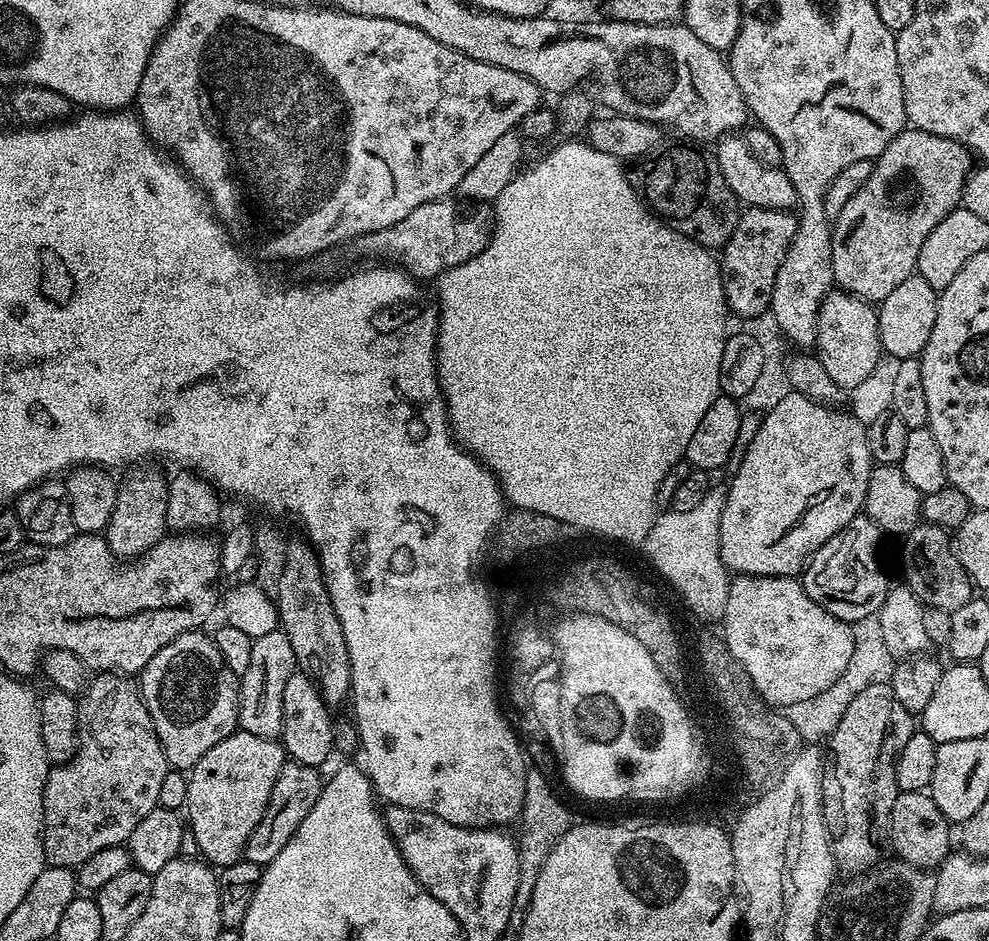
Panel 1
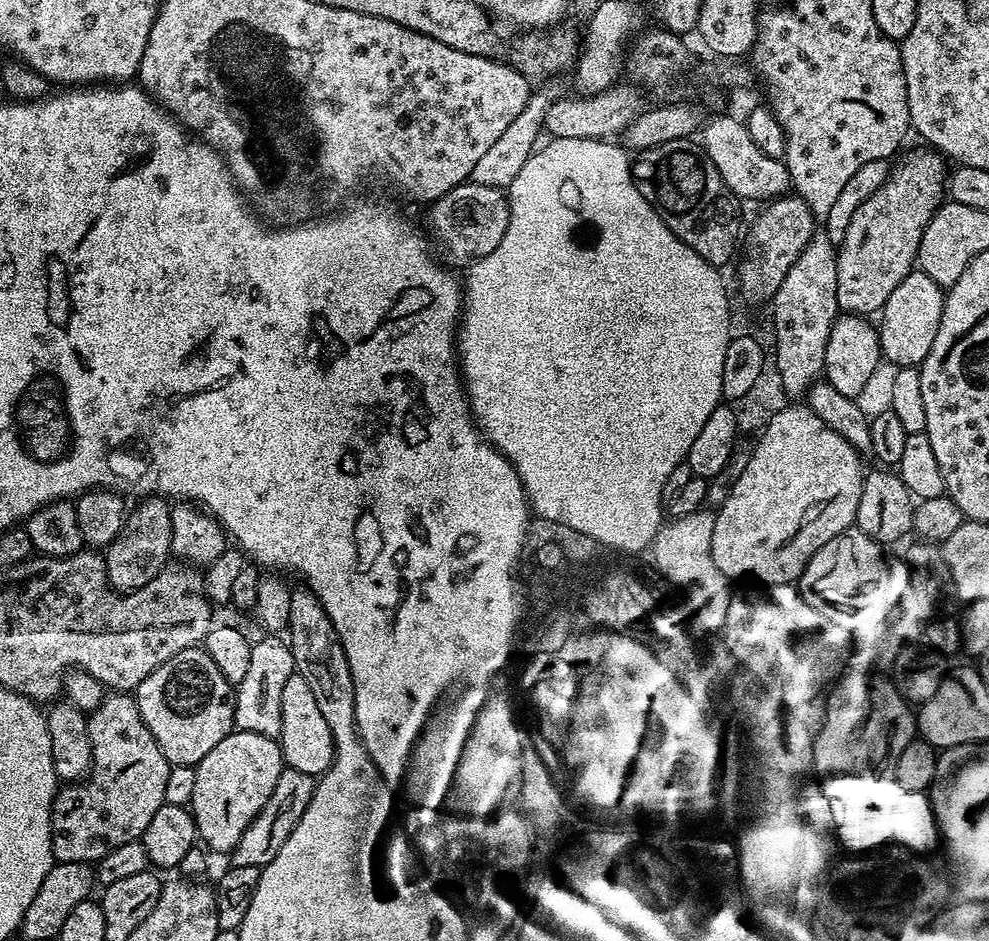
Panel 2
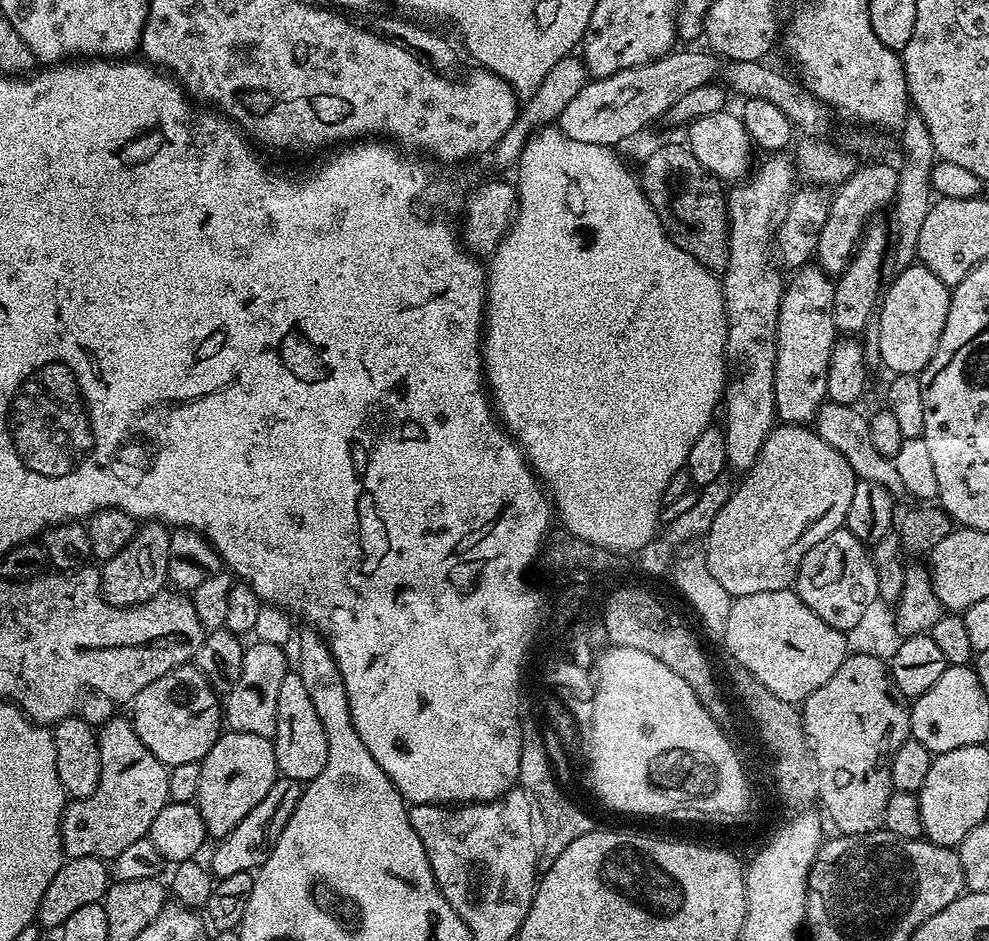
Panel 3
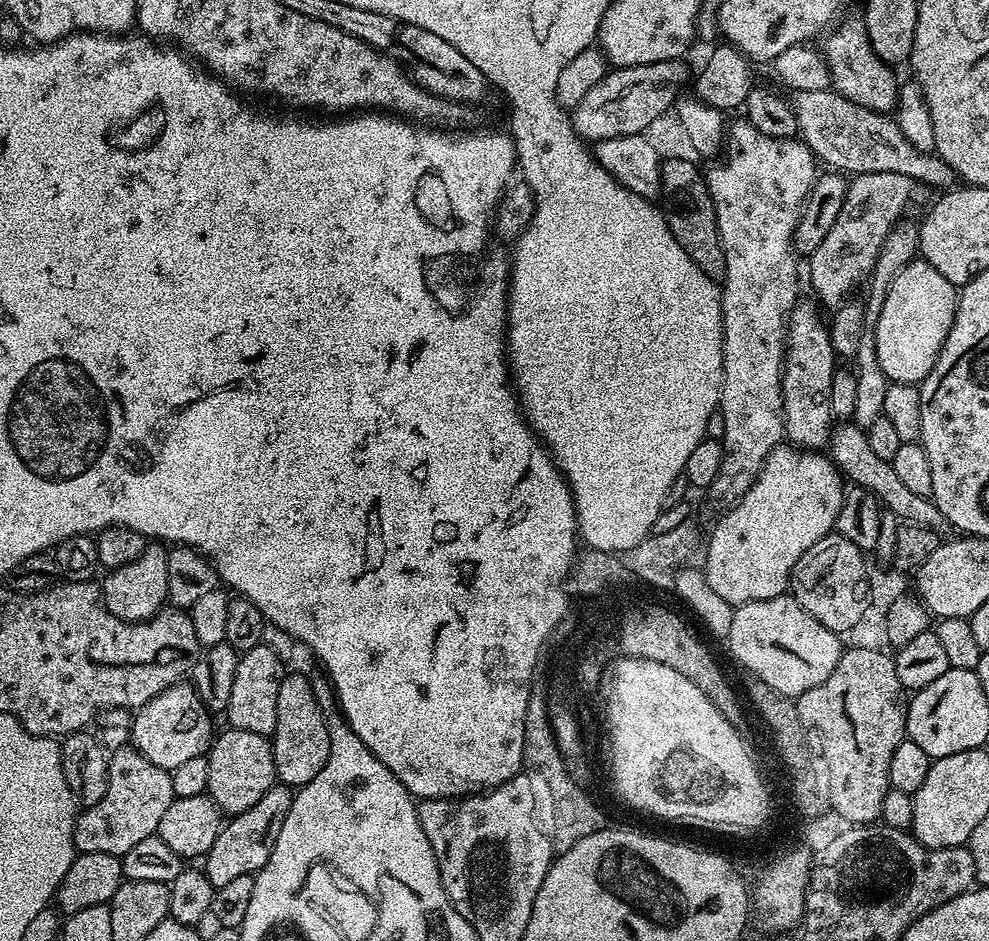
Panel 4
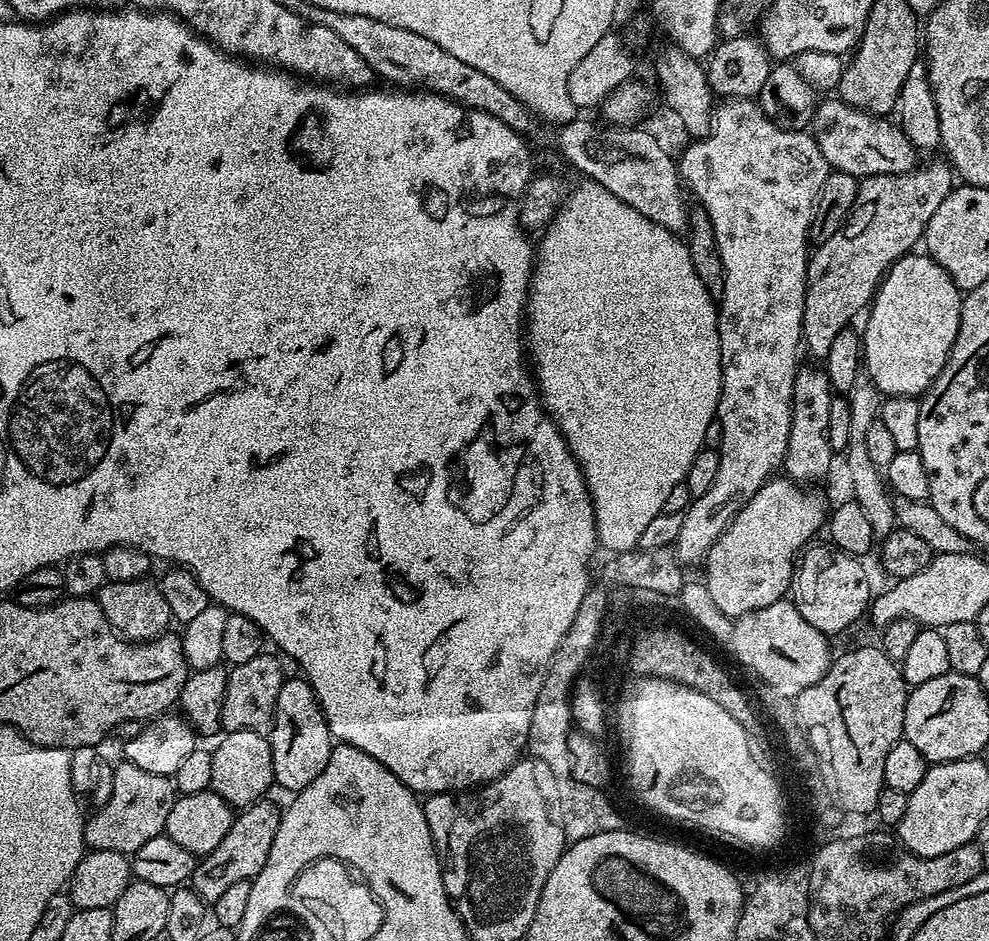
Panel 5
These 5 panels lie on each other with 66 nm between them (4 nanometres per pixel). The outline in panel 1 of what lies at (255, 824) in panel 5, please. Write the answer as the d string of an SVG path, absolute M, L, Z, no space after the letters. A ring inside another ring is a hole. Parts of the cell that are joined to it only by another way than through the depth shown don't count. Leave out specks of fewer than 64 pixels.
M289 759L284 763L272 787L262 822L258 822L254 834L250 834L250 838L246 842L243 859L266 866L270 862L274 862L274 858L278 858L282 846L286 846L286 842L290 842L290 838L294 838L294 830L298 830L298 826L302 826L302 818L306 818L306 814L310 814L314 802L318 802L318 794L322 787L320 774L317 769L300 764L297 760Z

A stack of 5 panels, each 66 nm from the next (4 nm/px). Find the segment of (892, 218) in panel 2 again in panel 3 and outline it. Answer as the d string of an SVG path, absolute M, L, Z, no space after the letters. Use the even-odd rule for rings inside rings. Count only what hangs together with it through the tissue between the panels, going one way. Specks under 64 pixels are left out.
M877 222L869 223L865 228L860 243L856 245L855 252L852 253L852 260L846 266L844 272L839 273L835 281L834 290L834 326L840 334L860 334L866 326L866 318L877 311L878 303L882 298L882 284L880 279L886 273L886 253L889 251L890 232Z

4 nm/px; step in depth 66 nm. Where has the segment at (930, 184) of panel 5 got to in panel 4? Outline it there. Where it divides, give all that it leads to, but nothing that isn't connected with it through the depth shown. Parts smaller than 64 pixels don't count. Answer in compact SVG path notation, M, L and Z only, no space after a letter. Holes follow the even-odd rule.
M861 172L848 180L846 202L842 202L842 214L838 222L830 226L830 234L807 257L808 280L816 291L815 299L825 309L835 310L853 295L856 287L869 279L887 235L897 223L905 219L908 203L912 200L914 182L906 174L893 172Z

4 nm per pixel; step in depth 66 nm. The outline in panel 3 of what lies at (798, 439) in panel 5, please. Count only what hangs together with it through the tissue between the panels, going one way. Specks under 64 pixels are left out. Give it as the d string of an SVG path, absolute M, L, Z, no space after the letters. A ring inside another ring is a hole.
M819 266L797 268L791 276L784 285L778 310L774 402L783 423L807 425L815 421L817 410L828 400L830 354L838 339L832 317L836 285Z

